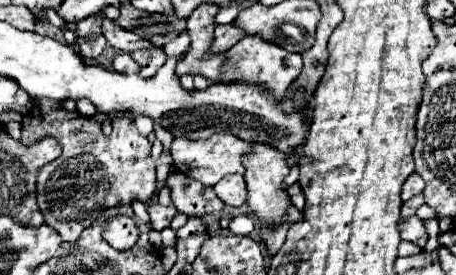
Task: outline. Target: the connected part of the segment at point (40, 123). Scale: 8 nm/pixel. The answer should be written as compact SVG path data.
M32 99L32 109L22 119L22 143L36 143L44 135L60 141L62 155L40 169L38 205L46 223L60 233L62 241L76 243L100 209L130 205L134 199L146 203L154 195L156 165L150 159L152 143L138 133L132 119L114 117L114 131L106 137L100 121L84 117L78 111L66 111L62 101Z

